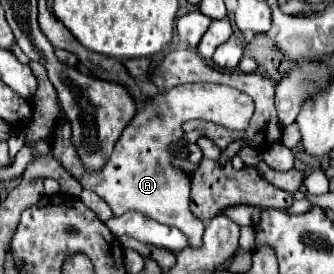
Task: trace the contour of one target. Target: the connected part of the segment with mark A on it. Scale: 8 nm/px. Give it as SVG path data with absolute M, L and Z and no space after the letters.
M181 84L165 94L157 94L143 106L137 106L137 114L133 122L123 130L109 164L105 164L99 172L87 172L81 160L75 154L71 144L71 126L63 122L63 126L55 128L51 134L51 152L65 166L65 170L75 176L83 188L99 192L99 196L111 206L115 216L121 216L127 210L137 210L161 224L179 228L191 248L199 248L205 224L195 218L189 210L189 174L171 166L173 156L169 154L169 144L183 136L181 124L191 118L205 118L215 124L223 124L233 130L245 130L253 116L253 100L231 86L223 84Z

